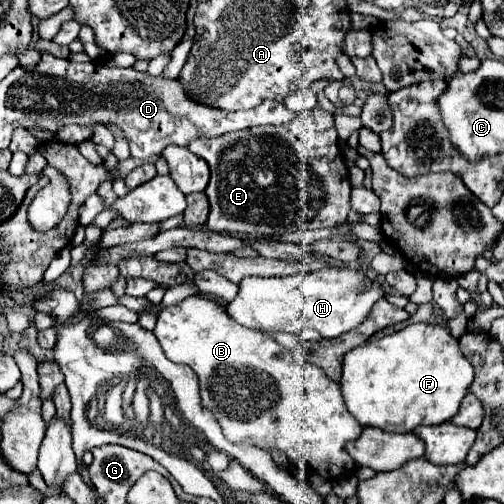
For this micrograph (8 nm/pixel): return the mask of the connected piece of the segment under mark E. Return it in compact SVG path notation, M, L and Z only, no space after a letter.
M315 107L295 117L289 125L281 127L253 127L243 131L231 131L219 137L197 137L187 145L195 155L203 157L211 169L211 181L205 189L211 213L207 227L211 231L251 237L271 237L291 231L307 231L333 227L347 221L349 205L349 167L345 155L341 155L337 143L337 131L333 127L333 115Z

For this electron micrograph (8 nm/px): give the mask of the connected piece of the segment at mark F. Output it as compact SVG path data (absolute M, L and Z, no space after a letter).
M411 323L393 335L351 349L343 359L341 391L349 413L361 421L361 425L381 427L391 433L409 433L419 425L451 421L451 417L459 411L463 397L469 393L473 375L471 363L463 357L457 339L445 327L439 323Z

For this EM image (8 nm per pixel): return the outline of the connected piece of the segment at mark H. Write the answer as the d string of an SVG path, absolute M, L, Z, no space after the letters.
M339 265L291 277L245 277L245 281L239 283L237 297L229 303L227 313L239 325L257 331L299 333L301 329L311 327L319 331L323 339L335 339L361 325L383 295L379 281L349 269L347 265Z

